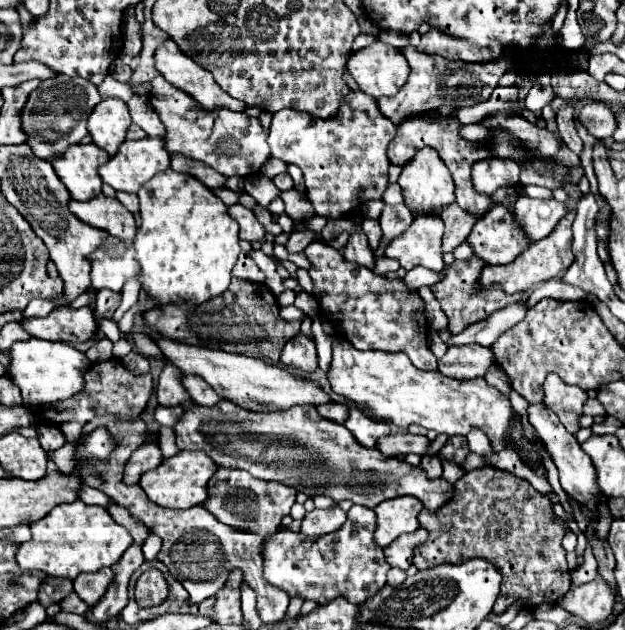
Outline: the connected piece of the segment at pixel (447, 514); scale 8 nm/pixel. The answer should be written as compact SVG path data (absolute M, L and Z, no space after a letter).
M492 466L472 470L456 482L456 496L446 506L436 512L420 512L420 526L428 530L428 540L416 550L416 556L422 558L414 558L414 566L418 570L426 570L440 564L460 564L478 556L486 558L502 570L502 586L494 604L494 614L502 614L518 598L524 598L530 608L542 602L556 602L570 588L570 572L566 566L566 552L560 544L566 528L554 524L552 516L550 500L536 492L526 480Z

